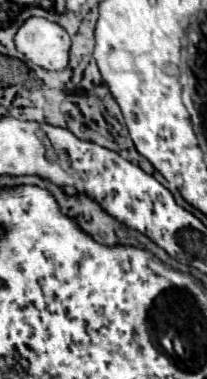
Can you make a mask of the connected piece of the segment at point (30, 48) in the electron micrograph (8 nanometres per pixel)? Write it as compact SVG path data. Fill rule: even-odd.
M30 18L18 30L16 48L36 66L46 70L64 70L68 66L70 36L68 32L44 18Z

